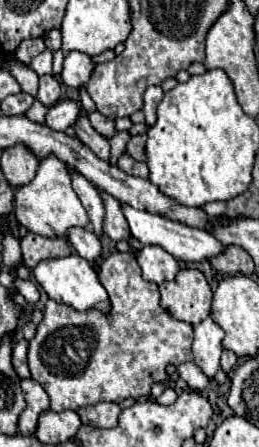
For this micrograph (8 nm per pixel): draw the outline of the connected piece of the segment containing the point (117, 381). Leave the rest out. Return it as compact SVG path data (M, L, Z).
M116 252L108 256L98 270L98 278L108 292L110 312L100 312L98 308L90 308L86 312L78 312L72 306L58 304L54 300L46 302L44 320L38 324L36 336L28 346L28 366L30 374L50 396L50 408L54 412L62 410L78 410L82 406L90 406L96 402L116 402L122 404L126 398L150 396L150 386L154 382L168 382L170 376L166 372L168 364L180 366L182 362L192 360L192 326L172 318L160 306L160 292L156 284L146 282L140 276L140 266L130 252Z

